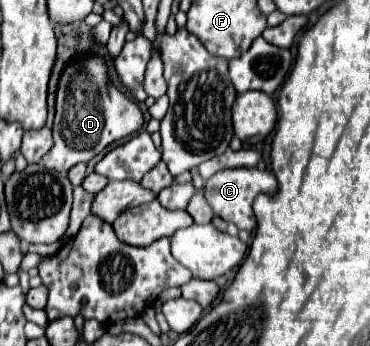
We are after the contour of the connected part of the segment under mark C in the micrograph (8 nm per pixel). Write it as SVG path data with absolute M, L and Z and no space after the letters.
M237 167L237 169L225 169L217 171L213 177L207 179L205 183L205 199L211 205L213 213L221 217L223 221L235 223L239 229L251 231L255 227L255 215L253 215L253 199L257 193L273 193L277 189L277 179L271 171L267 169L257 169L257 167Z

